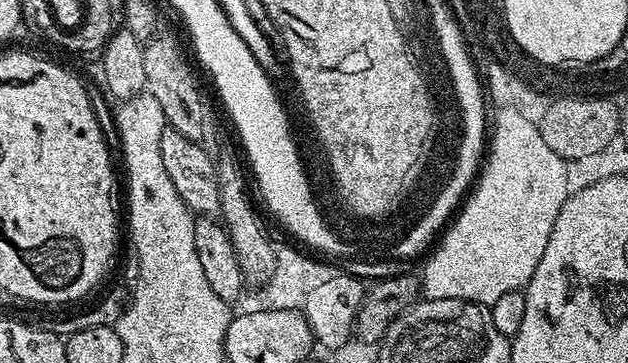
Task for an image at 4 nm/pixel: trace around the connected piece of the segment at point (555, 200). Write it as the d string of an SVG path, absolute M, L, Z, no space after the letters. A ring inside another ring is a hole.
M507 111L507 115L503 115L503 119L499 119L497 130L499 135L493 131L489 135L489 147L495 150L495 155L486 152L481 174L478 176L473 190L466 196L465 202L458 208L454 218L450 220L449 229L451 227L451 231L447 229L442 232L441 238L438 240L438 243L440 242L439 248L428 257L427 264L423 267L421 291L426 298L464 299L470 303L490 305L493 301L497 301L497 297L502 297L504 293L526 288L527 282L533 277L533 273L541 261L541 253L545 253L545 245L549 245L549 233L553 233L553 221L557 221L557 213L561 213L561 205L569 198L569 194L564 190L563 172L557 167L560 158L556 158L551 154L551 151L547 150L547 147L543 146L543 141L539 139L539 135L536 135L536 131L531 131L531 127L527 127L527 123L523 123L523 119L519 119L519 115L515 115L515 111Z

